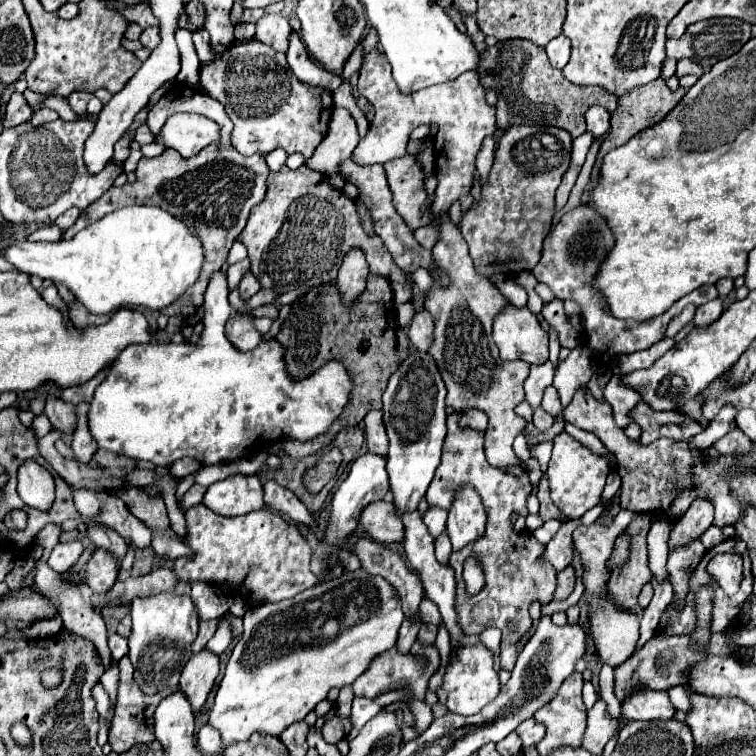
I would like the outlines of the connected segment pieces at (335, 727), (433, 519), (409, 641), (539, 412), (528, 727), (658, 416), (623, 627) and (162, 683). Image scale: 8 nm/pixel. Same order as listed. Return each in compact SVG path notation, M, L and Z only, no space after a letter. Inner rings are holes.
M331 717L331 719L327 719L325 721L325 725L323 725L323 739L327 741L327 743L337 743L337 741L341 741L343 737L347 737L349 735L349 731L353 729L353 723L351 723L351 717Z
M429 507L423 515L423 521L429 529L429 533L433 537L437 537L439 533L445 531L445 521L447 521L447 511L445 509L437 509L437 507Z
M409 619L403 621L401 631L399 631L399 641L397 641L397 649L399 649L401 653L409 653L409 649L413 647L413 643L415 643L415 639L417 639L419 627L421 627L421 625L411 623Z
M541 406L533 412L532 422L539 431L546 431L549 429L553 425L554 420L555 418L545 412Z
M527 719L517 727L517 733L521 735L523 745L537 745L537 741L541 741L541 737L545 737L545 727L541 723L537 723L535 719Z
M643 401L629 411L629 417L643 427L643 435L639 439L641 445L651 445L661 437L683 441L705 429L705 425L691 421L677 411L653 411Z
M621 509L614 517L612 523L603 525L603 523L593 523L593 525L581 525L575 529L573 539L575 539L575 549L581 557L581 567L583 567L583 585L585 585L585 593L583 593L583 601L587 603L589 611L587 611L587 633L593 639L595 645L595 653L599 655L603 665L609 667L619 667L621 663L625 663L639 641L639 617L617 605L615 601L611 601L607 583L609 583L609 571L607 571L607 559L611 557L613 545L617 535L627 527L627 525L637 516L638 513Z
M159 593L149 597L135 597L131 603L131 617L133 617L133 633L129 635L129 659L135 667L135 681L145 693L157 693L167 689L169 685L177 685L183 667L191 659L191 643L197 637L199 615L189 595L171 595Z

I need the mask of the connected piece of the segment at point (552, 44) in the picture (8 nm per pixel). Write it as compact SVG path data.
M565 35L555 37L545 45L545 51L549 55L549 61L553 67L563 69L569 63L569 53L571 53L571 41Z

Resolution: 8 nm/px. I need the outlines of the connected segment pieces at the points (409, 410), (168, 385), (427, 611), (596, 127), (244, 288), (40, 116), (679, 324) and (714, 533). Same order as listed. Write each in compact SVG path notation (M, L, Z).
M413 351L399 369L391 375L389 385L383 393L383 421L389 435L389 457L387 473L391 491L395 497L397 513L411 513L433 479L437 465L441 463L441 449L447 435L447 405L445 405L445 383L429 353Z
M219 269L209 279L205 291L205 329L197 343L129 345L119 353L89 403L87 425L99 449L139 461L151 461L159 467L169 467L181 457L197 459L201 465L215 465L257 453L261 447L285 439L287 435L309 441L331 427L353 391L347 369L339 361L329 361L309 379L293 381L285 371L283 347L277 341L263 341L253 351L237 353L225 337L225 323L234 314L228 295L227 275Z
M423 599L423 601L421 601L421 621L423 621L423 623L437 625L437 627L441 627L441 625L443 625L441 613L439 613L437 605L433 605L433 601L427 601L427 599Z
M593 105L587 109L585 113L585 119L587 119L587 129L595 135L595 137L603 137L607 131L609 131L609 119L611 119L611 113L601 107L601 105Z
M247 271L247 273L245 273L245 277L243 277L243 279L241 279L241 283L239 283L241 297L243 297L243 299L249 299L249 297L253 297L259 289L261 289L259 281L253 277L253 273L251 273L251 271Z
M43 107L43 109L39 109L39 111L33 115L33 119L31 119L29 123L31 123L31 125L35 125L35 127L39 127L39 125L49 123L49 121L55 121L55 119L59 119L59 115L57 115L55 111L51 111L51 109Z
M687 305L677 317L673 317L671 321L669 321L669 325L667 325L667 329L665 329L665 337L675 337L677 335L677 331L681 331L691 319L693 319L693 315L695 315L695 305Z
M709 527L703 537L701 537L701 543L705 545L705 549L711 549L715 545L719 545L723 541L723 535L721 535L721 529L719 527Z

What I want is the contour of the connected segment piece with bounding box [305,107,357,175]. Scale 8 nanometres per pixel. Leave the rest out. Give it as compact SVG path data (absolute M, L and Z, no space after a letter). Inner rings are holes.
M343 107L333 109L327 137L323 139L311 159L305 165L323 175L335 175L339 161L353 153L357 143L357 125L351 113Z

